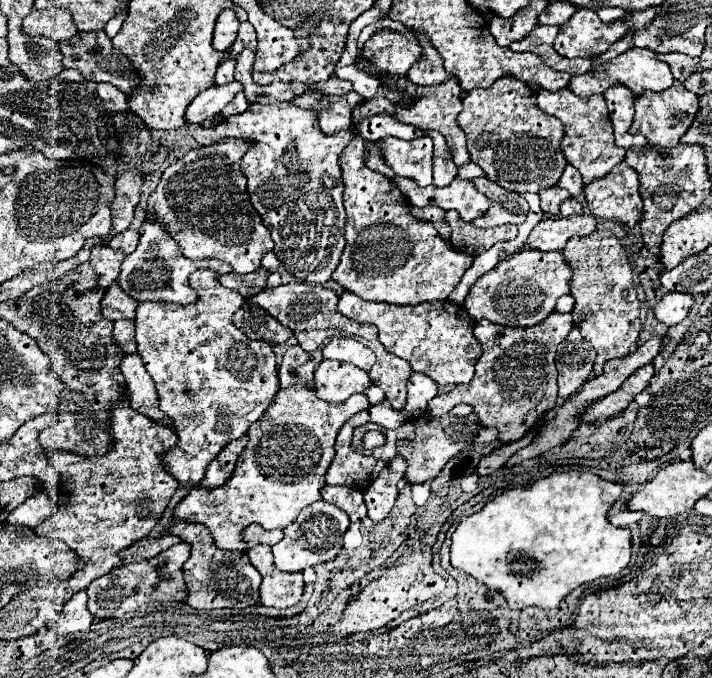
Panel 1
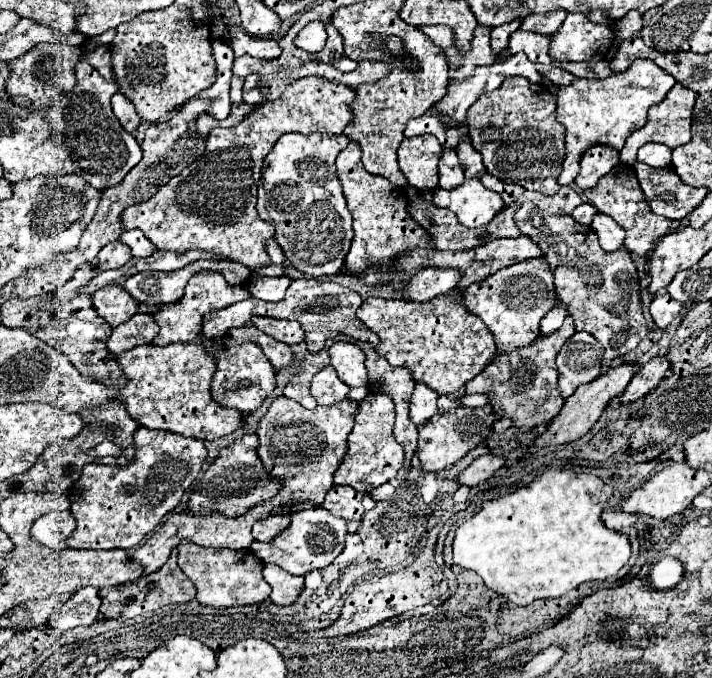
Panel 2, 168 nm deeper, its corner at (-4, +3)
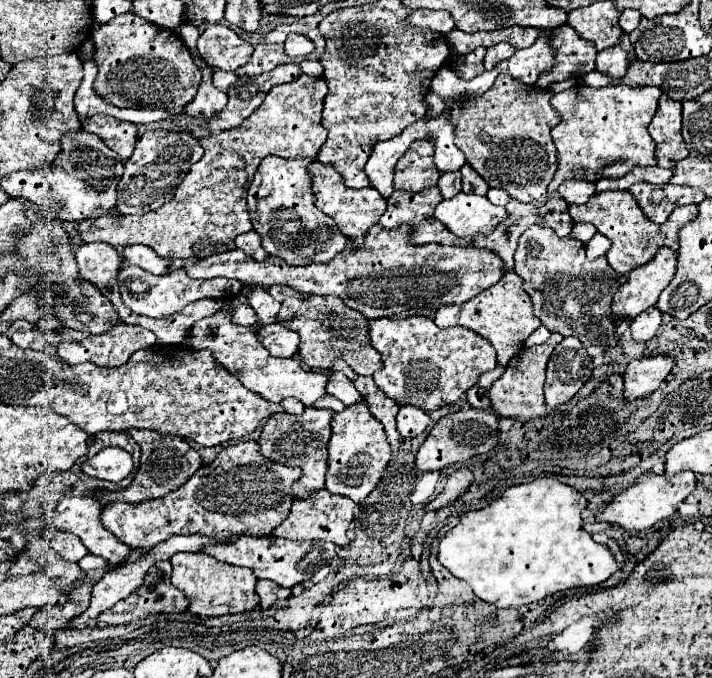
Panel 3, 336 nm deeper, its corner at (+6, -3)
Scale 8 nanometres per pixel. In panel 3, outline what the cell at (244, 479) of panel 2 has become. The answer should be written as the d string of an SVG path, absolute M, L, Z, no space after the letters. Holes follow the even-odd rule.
M239 441L237 445L225 447L219 457L211 463L201 467L193 477L189 477L177 491L171 491L159 499L145 499L141 503L125 503L113 501L103 507L101 523L121 539L129 549L151 549L155 543L169 539L171 535L205 535L217 541L229 541L231 537L267 537L273 529L283 523L289 515L293 503L293 483L301 477L299 467L289 467L281 463L273 463L265 459L259 451L257 441Z

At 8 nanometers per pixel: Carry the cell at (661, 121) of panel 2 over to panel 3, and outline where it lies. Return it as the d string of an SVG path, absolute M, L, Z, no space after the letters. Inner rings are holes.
M665 93L659 97L659 107L649 123L649 135L657 143L657 165L673 169L689 155L681 137L681 103L669 99Z

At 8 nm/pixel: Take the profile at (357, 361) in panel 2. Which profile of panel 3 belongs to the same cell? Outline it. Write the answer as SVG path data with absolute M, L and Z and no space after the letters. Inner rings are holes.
M339 371L331 373L331 381L327 383L327 393L337 397L339 401L343 401L345 405L353 405L357 401L361 401L359 391L353 387L353 383L349 383L349 379L345 379L345 375L341 375Z

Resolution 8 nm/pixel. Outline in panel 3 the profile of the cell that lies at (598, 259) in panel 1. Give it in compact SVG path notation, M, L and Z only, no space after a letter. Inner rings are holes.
M533 225L519 239L519 247L515 251L515 269L513 271L523 279L523 287L533 301L535 317L539 317L541 323L549 331L561 333L563 337L569 337L569 335L577 337L591 357L601 355L607 347L613 347L617 343L619 337L615 333L611 299L621 283L619 283L619 275L609 267L605 257L589 261L585 257L585 245L581 241L577 241L573 237L559 239L551 229Z

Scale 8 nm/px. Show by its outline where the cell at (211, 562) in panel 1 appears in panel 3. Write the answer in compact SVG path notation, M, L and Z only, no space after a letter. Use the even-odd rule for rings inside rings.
M177 553L171 557L171 565L173 565L171 581L177 589L185 593L185 597L191 603L189 611L195 615L221 617L251 611L259 605L259 597L255 595L257 577L249 569L239 569L201 553Z

